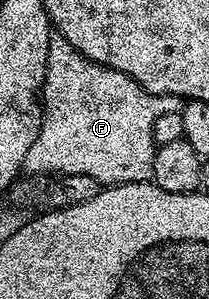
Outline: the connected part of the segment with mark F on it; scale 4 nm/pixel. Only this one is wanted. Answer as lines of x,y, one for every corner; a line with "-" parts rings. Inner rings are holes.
59,34
50,35
47,70
41,87
41,129
35,142
31,142
31,150
27,150
24,171
52,174
57,178
79,174
95,178
101,186
143,184
152,181
153,159
159,147
153,140
155,118
160,118
162,114
180,112
182,107
182,97
151,94
127,74
111,70
79,54
79,50
75,50
75,46
67,42
67,38

